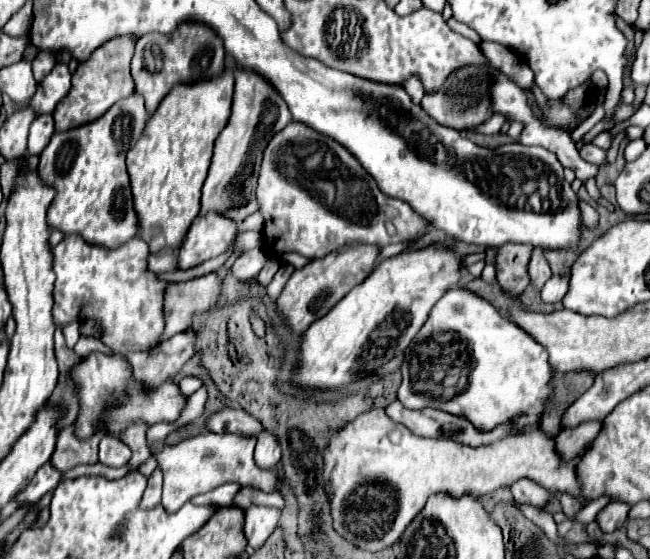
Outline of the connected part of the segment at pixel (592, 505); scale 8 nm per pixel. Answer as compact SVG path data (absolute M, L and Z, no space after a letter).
M600 497L596 501L591 501L588 505L581 507L575 514L574 520L583 524L594 521L596 515L611 501L610 497Z

